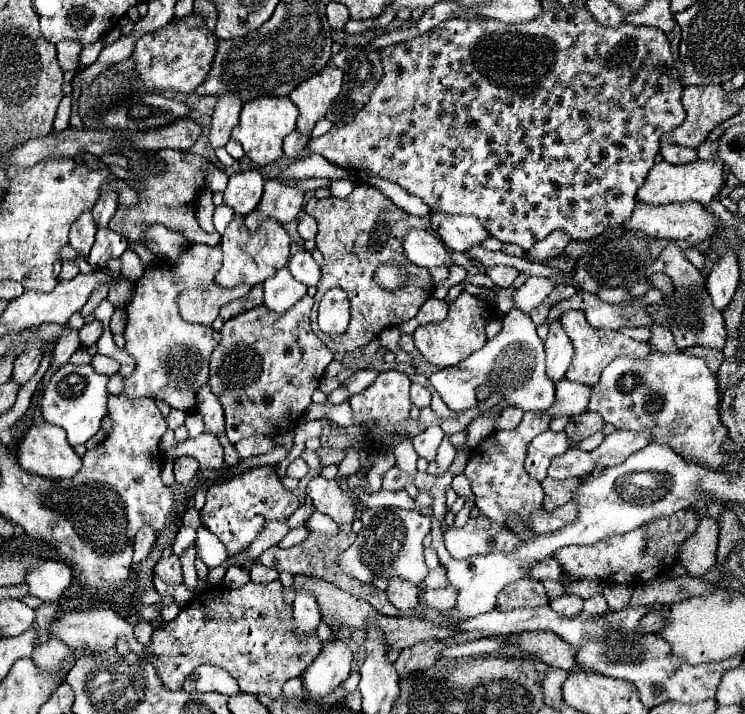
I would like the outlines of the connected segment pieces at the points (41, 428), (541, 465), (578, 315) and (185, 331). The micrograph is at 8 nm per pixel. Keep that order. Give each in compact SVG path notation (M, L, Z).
M44 420L34 422L26 430L24 438L20 440L20 444L16 448L16 458L18 458L18 464L26 472L32 472L32 474L38 474L38 476L44 476L44 478L72 478L82 466L82 460L80 460L80 456L76 456L76 452L68 444L64 430L52 426Z
M546 430L544 434L536 436L528 446L526 472L532 478L536 478L538 482L542 482L546 478L546 470L550 466L550 460L558 454L564 454L568 448L570 448L570 440L568 440L566 432L554 434L554 432Z
M570 310L570 312L564 312L562 314L562 326L568 334L568 338L572 340L574 344L574 360L566 372L566 380L572 380L572 382L580 382L580 384L596 384L596 380L600 378L600 372L604 366L608 366L614 358L618 356L632 356L632 358L642 358L642 356L648 356L650 354L650 346L648 342L638 342L622 332L616 332L616 330L598 330L598 328L592 328L590 322L586 320L584 312L580 310Z
M190 244L178 260L160 268L164 276L156 276L156 268L144 270L144 278L136 282L134 294L126 306L128 322L124 330L124 350L136 360L136 372L126 380L124 388L128 396L164 400L170 408L184 412L194 408L198 388L208 382L208 360L212 348L218 344L218 332L184 322L176 308L176 296L188 286L210 286L218 268L220 246L210 248L204 244Z

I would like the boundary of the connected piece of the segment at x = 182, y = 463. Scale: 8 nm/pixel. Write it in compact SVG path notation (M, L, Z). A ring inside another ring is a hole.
M180 456L174 460L174 476L178 484L186 484L192 480L192 476L198 472L198 462L188 458L188 456Z

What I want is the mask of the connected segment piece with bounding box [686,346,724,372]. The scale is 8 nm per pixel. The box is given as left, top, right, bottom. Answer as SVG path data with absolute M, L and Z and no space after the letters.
M692 346L692 348L686 350L686 354L704 358L706 364L708 364L708 368L710 368L712 372L718 370L718 366L722 364L722 358L724 358L724 356L722 356L722 350L714 350L714 348L706 348L706 346Z

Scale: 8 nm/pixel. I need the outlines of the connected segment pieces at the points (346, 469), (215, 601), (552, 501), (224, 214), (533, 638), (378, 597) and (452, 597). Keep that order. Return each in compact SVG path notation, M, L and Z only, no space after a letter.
M348 448L348 450L346 450L346 458L344 458L344 462L338 466L338 476L348 478L348 476L356 474L358 470L360 470L360 464L358 464L358 450Z
M274 580L268 584L248 582L238 590L206 590L206 600L192 600L178 618L154 630L152 642L146 646L148 662L160 674L168 690L180 690L186 676L196 666L212 664L232 674L242 692L268 694L278 698L282 686L290 678L302 676L320 654L320 638L316 634L300 640L292 620L292 606L284 600L284 586Z
M546 478L542 482L542 488L544 488L544 510L552 510L552 508L558 508L562 504L568 502L568 492L572 488L576 488L576 484L580 484L578 478L566 478L566 480L552 480L552 478Z
M226 204L216 206L216 230L218 230L218 234L222 234L226 230L232 216L234 216L234 210L230 206L226 206Z
M524 632L516 646L526 654L538 656L548 666L558 666L568 672L578 668L572 648L552 632Z
M338 532L336 536L330 538L330 548L316 548L316 542L308 538L308 540L304 540L300 546L294 546L294 548L286 548L286 550L282 550L282 548L270 548L270 550L266 550L264 554L260 554L256 560L254 560L254 558L248 558L248 556L246 556L246 550L242 550L240 554L234 554L232 558L238 558L238 560L242 562L244 568L256 562L256 564L262 564L262 566L268 566L268 568L280 570L280 572L288 572L288 574L304 574L304 576L312 576L312 578L320 578L320 580L332 582L332 584L336 584L338 588L350 592L352 596L366 600L366 602L368 602L374 610L378 610L380 614L384 614L384 616L400 616L398 608L388 600L386 592L380 592L380 590L372 588L370 584L362 584L362 582L354 580L352 576L348 576L348 574L344 574L344 572L340 570L340 566L338 566L338 558L340 558L340 554L342 554L342 552L344 552L354 540L356 540L356 534L354 534L354 532Z
M452 584L438 588L438 590L426 590L422 596L422 602L436 608L436 610L448 610L456 604L456 588Z

